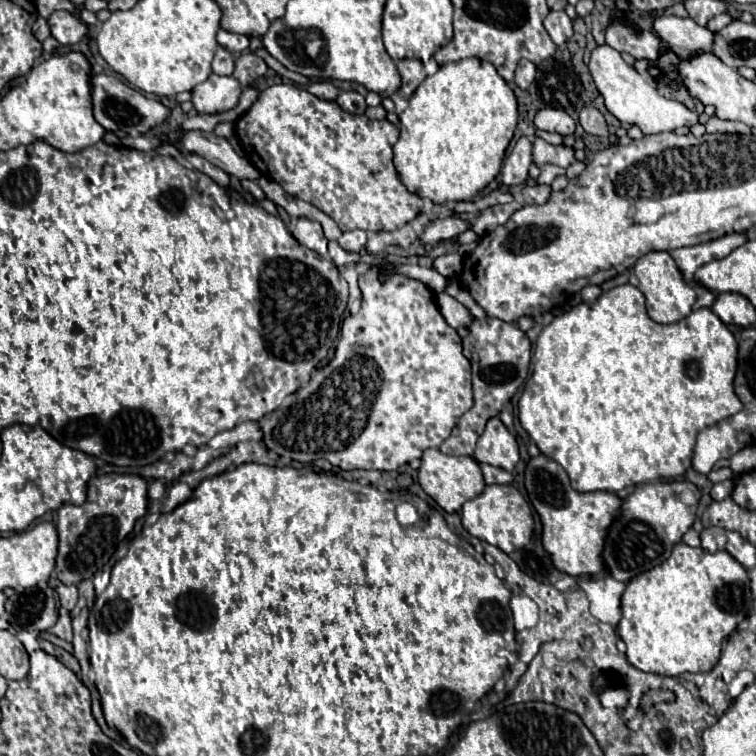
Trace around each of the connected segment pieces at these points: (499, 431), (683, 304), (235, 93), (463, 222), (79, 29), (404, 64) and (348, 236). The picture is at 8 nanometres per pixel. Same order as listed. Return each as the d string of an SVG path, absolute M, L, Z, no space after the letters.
M499 417L489 419L483 435L477 441L475 459L479 463L489 463L505 471L513 471L519 461L519 447L515 437L507 431Z
M651 251L651 253L643 255L635 263L633 269L635 269L635 275L639 279L639 289L643 291L645 299L647 299L647 313L653 321L657 321L657 323L677 323L677 321L689 317L691 307L697 299L697 293L695 293L693 285L683 279L679 267L675 265L673 257L667 251Z
M211 73L207 81L193 87L193 105L199 113L219 113L233 109L237 105L237 99L241 95L241 85L235 77L221 77Z
M445 217L445 219L435 219L421 235L421 241L425 245L437 245L445 239L453 239L459 233L465 233L471 227L467 219L461 217Z
M55 11L47 19L47 23L49 23L51 35L61 45L75 45L87 35L87 25L81 23L77 17L73 17L69 11Z
M401 59L401 61L397 61L397 69L399 69L401 79L403 79L403 85L401 85L399 93L403 97L411 97L411 93L427 77L427 73L423 69L423 63L419 59Z
M355 229L355 231L345 231L341 237L339 237L339 245L345 249L345 251L351 251L351 253L359 253L367 243L367 235L365 231L361 229Z

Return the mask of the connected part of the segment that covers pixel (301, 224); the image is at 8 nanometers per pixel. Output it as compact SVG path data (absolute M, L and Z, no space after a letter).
M301 217L301 219L297 221L295 229L293 229L293 237L295 237L301 245L305 245L305 247L309 247L311 251L319 253L321 257L327 257L327 239L325 239L323 229L321 229L321 225L319 225L317 221L311 221L311 219Z

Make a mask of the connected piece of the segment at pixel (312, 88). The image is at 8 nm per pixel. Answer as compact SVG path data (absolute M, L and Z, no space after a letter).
M329 81L311 83L311 85L309 85L309 93L313 93L313 95L319 97L319 99L325 99L325 101L335 101L337 95L339 95L337 87L335 87L333 83L329 83Z

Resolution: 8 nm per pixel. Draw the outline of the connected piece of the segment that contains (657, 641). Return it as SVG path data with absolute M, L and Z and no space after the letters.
M677 543L671 557L633 577L627 583L627 589L621 597L621 621L617 631L627 645L627 661L647 673L657 675L681 675L681 673L699 673L709 671L721 655L723 641L737 629L737 623L747 617L751 607L751 589L749 577L741 563L737 563L727 551L707 553L701 547L689 547Z

